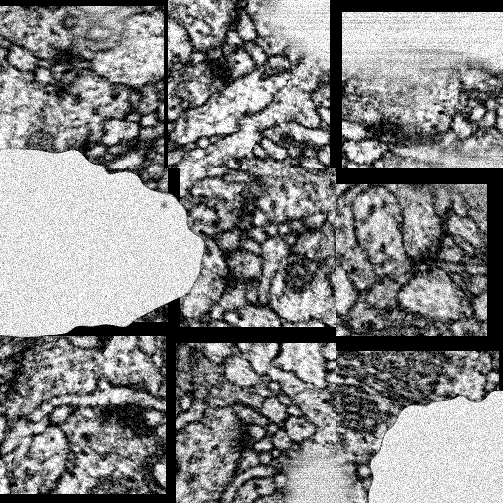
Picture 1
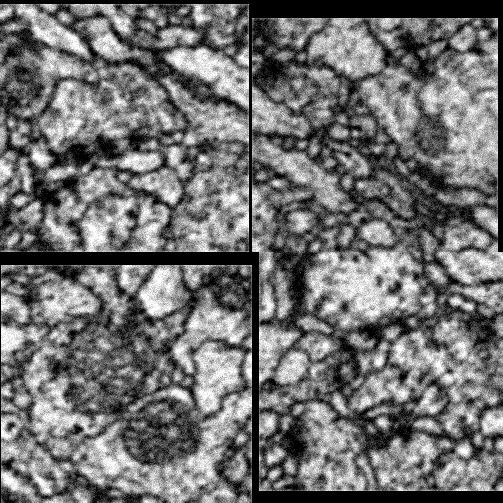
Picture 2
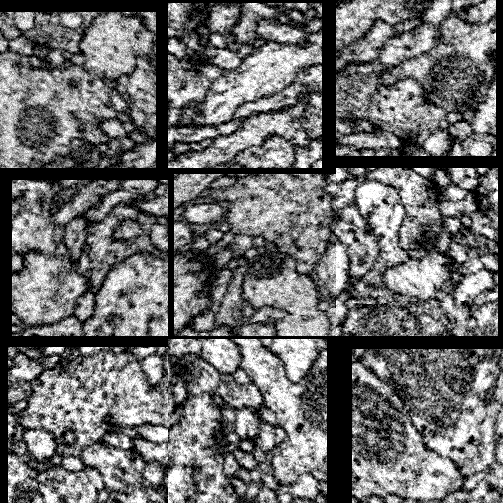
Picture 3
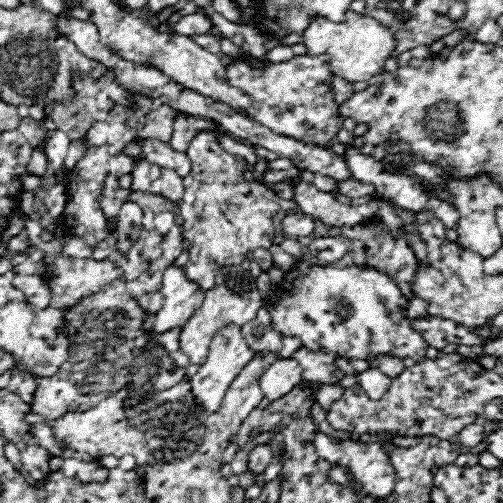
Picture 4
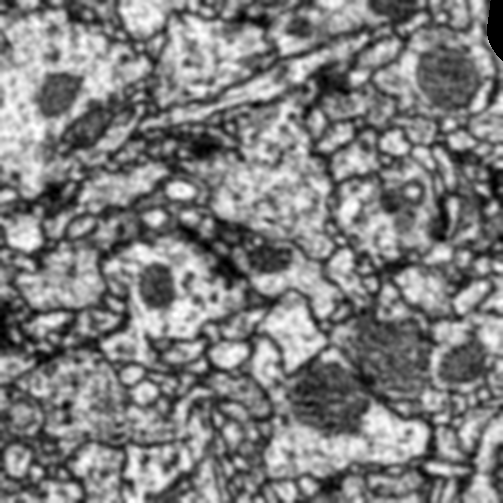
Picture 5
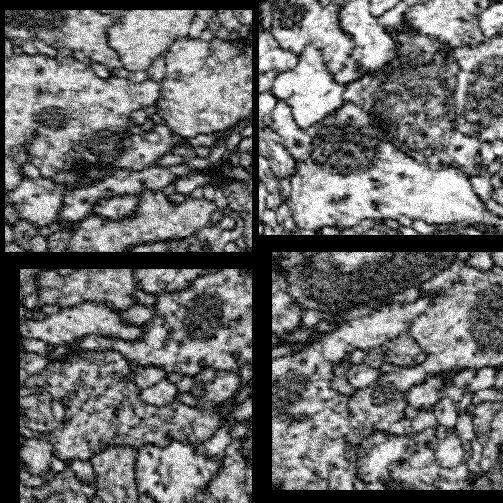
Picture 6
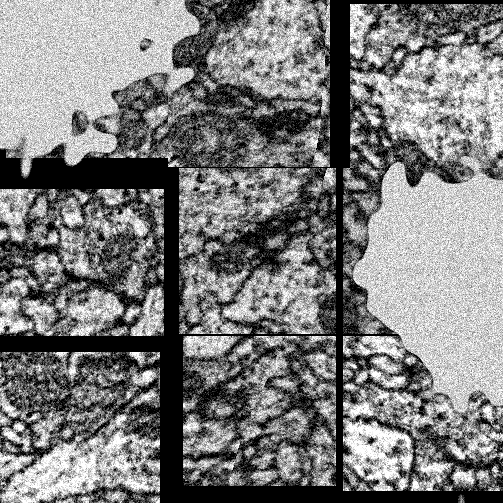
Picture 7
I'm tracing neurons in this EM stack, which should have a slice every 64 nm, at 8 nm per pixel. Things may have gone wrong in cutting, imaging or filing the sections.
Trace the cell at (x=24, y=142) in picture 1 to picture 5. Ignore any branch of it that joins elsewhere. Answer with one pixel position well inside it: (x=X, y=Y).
(x=35, y=76)

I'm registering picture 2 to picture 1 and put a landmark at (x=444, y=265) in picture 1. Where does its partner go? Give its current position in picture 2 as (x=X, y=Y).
(x=45, y=275)

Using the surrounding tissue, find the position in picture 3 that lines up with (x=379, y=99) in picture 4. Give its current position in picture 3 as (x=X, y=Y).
(x=94, y=97)

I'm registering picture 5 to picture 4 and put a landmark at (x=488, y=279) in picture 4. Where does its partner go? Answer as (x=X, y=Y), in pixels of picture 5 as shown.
(x=30, y=272)

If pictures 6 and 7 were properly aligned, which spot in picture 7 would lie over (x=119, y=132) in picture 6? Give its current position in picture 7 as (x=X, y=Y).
(x=394, y=138)

